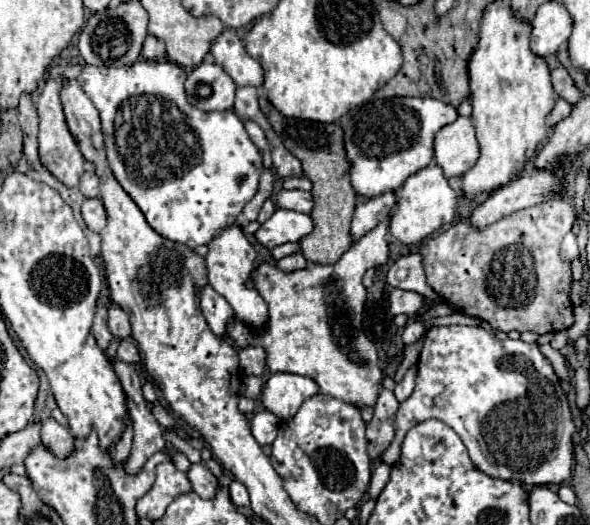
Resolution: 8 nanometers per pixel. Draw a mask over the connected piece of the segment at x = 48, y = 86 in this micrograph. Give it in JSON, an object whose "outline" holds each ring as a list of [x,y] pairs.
{"outline":[[[65,76],[59,78],[51,78],[45,82],[41,94],[35,100],[37,106],[37,114],[39,114],[39,156],[43,166],[65,186],[79,186],[79,178],[85,172],[85,158],[79,152],[69,128],[67,128],[67,120],[63,114],[63,104],[59,98],[59,90],[63,88],[63,82],[67,82]]]}

